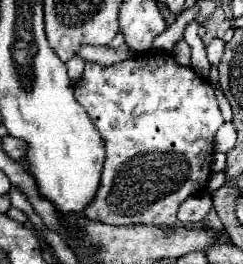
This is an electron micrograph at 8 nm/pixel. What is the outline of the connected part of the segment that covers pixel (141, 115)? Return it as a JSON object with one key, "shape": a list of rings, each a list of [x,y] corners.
{"shape":[[[156,53],[152,57],[146,57],[146,61],[122,61],[110,67],[98,65],[98,63],[90,63],[86,61],[84,67],[84,75],[78,83],[74,83],[74,95],[76,101],[86,109],[86,113],[90,115],[90,119],[94,121],[96,129],[102,133],[104,145],[106,145],[106,161],[104,161],[104,171],[102,171],[102,181],[100,181],[100,189],[96,199],[86,207],[86,217],[92,221],[100,221],[100,223],[108,223],[108,225],[156,225],[156,227],[172,227],[178,223],[176,219],[176,211],[178,205],[194,195],[200,193],[202,189],[206,189],[206,183],[210,179],[212,173],[212,155],[214,155],[214,135],[218,131],[218,127],[224,123],[220,107],[218,107],[218,99],[214,95],[214,89],[210,87],[208,81],[204,81],[200,75],[194,73],[192,67],[182,67],[176,63],[176,59],[168,53]]]}

